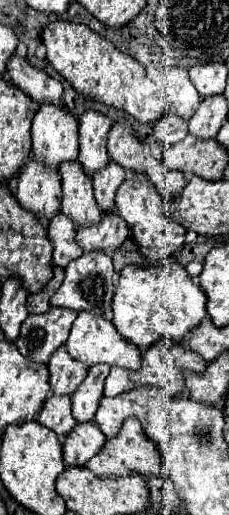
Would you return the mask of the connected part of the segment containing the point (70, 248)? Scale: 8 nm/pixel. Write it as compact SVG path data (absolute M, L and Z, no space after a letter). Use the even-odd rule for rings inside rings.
M58 213L50 225L48 225L48 239L52 241L52 267L62 267L66 269L66 265L70 261L74 261L76 257L80 257L84 251L80 249L80 245L76 245L74 241L76 229L72 227L72 221L68 221L68 217L62 217L62 213Z

